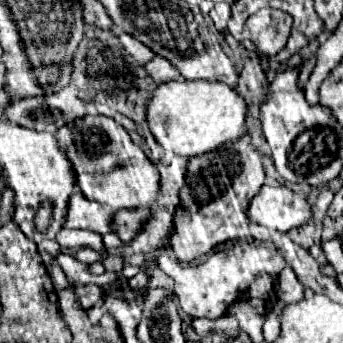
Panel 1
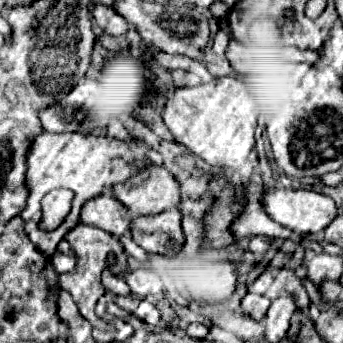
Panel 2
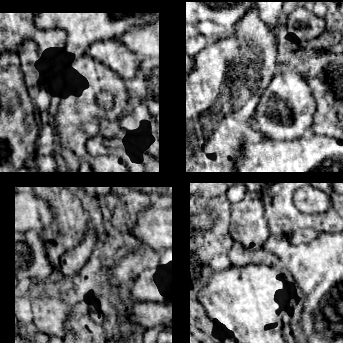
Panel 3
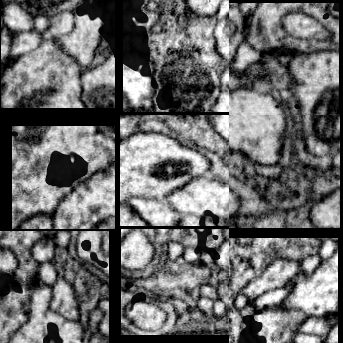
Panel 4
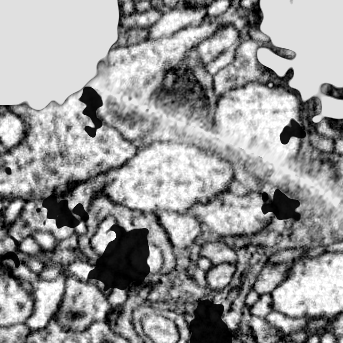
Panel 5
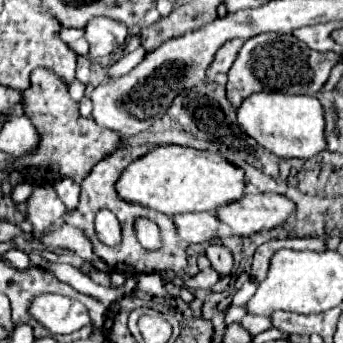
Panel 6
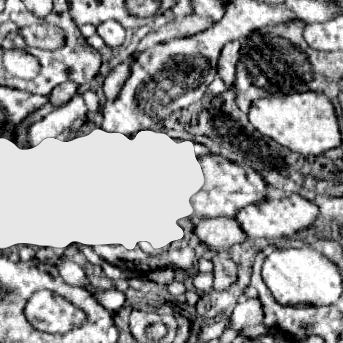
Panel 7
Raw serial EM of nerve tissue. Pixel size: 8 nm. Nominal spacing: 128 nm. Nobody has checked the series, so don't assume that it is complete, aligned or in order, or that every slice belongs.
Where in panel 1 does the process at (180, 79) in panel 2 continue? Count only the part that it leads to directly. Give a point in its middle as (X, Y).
(159, 68)

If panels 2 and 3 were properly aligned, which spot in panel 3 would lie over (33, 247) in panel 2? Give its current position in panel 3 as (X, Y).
(20, 88)

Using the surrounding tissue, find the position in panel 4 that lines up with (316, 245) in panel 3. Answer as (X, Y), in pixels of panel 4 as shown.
(293, 64)

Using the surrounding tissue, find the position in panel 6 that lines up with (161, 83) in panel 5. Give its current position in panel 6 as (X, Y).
(169, 86)

